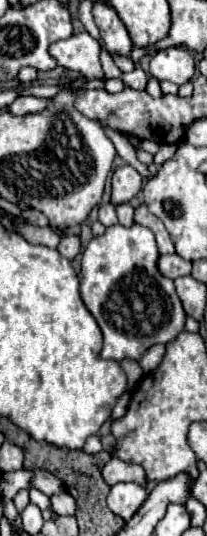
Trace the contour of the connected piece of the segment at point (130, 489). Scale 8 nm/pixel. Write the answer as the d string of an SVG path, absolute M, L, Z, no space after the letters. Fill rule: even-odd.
M126 482L126 484L114 484L110 488L110 494L108 494L108 508L122 516L124 520L130 520L136 510L144 504L146 500L146 490L144 486L140 484L134 484L134 482Z

